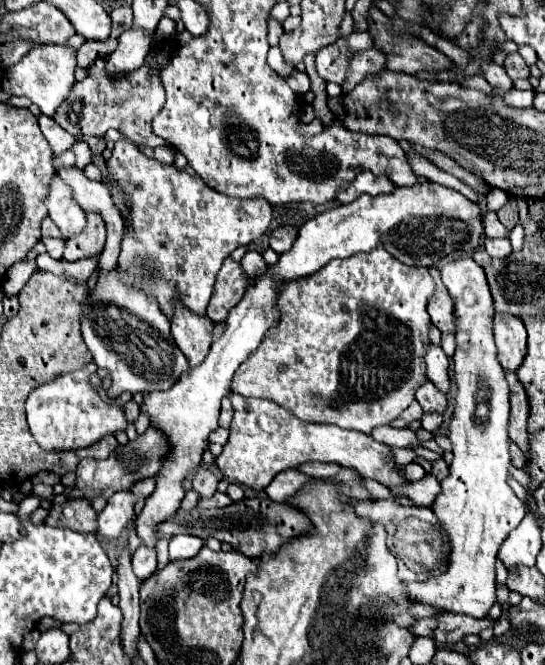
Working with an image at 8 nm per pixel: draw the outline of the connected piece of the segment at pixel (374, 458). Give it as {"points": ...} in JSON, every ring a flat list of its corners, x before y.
{"points":[[230,394,234,418,230,424,230,438,216,458,218,468,230,482,246,484,254,490,264,490,272,478,288,468,298,468,306,462,336,462,358,470,364,478,374,478,380,484,402,484,404,478,394,468,394,456,386,444,376,442,368,434,344,430,330,424,308,424,290,410,266,398,242,398]]}

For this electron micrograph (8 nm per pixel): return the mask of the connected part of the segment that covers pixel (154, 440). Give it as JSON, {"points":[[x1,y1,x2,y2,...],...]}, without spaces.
{"points":[[150,426,134,442,128,442,126,446,118,446,106,460,82,458,82,462,78,464,78,470,76,470,78,490,72,490,70,498,92,498,92,496,110,498,114,492,130,490,130,486,134,486,136,482,154,478,162,470,168,454,170,454,170,440,164,436,164,430,158,426]]}

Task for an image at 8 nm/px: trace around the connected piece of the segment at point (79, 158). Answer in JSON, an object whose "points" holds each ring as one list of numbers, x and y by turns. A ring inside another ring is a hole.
{"points":[[76,142,72,148,70,148,76,156,76,166,78,168,84,168,86,164,92,162,92,154,90,154,90,146,86,142]]}

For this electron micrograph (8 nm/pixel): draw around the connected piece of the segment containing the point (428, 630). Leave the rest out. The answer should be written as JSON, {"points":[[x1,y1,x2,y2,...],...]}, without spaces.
{"points":[[422,618,422,620,416,620,414,626,410,626,410,632,414,636,428,636,428,638,432,638,432,626,436,626,434,620]]}

